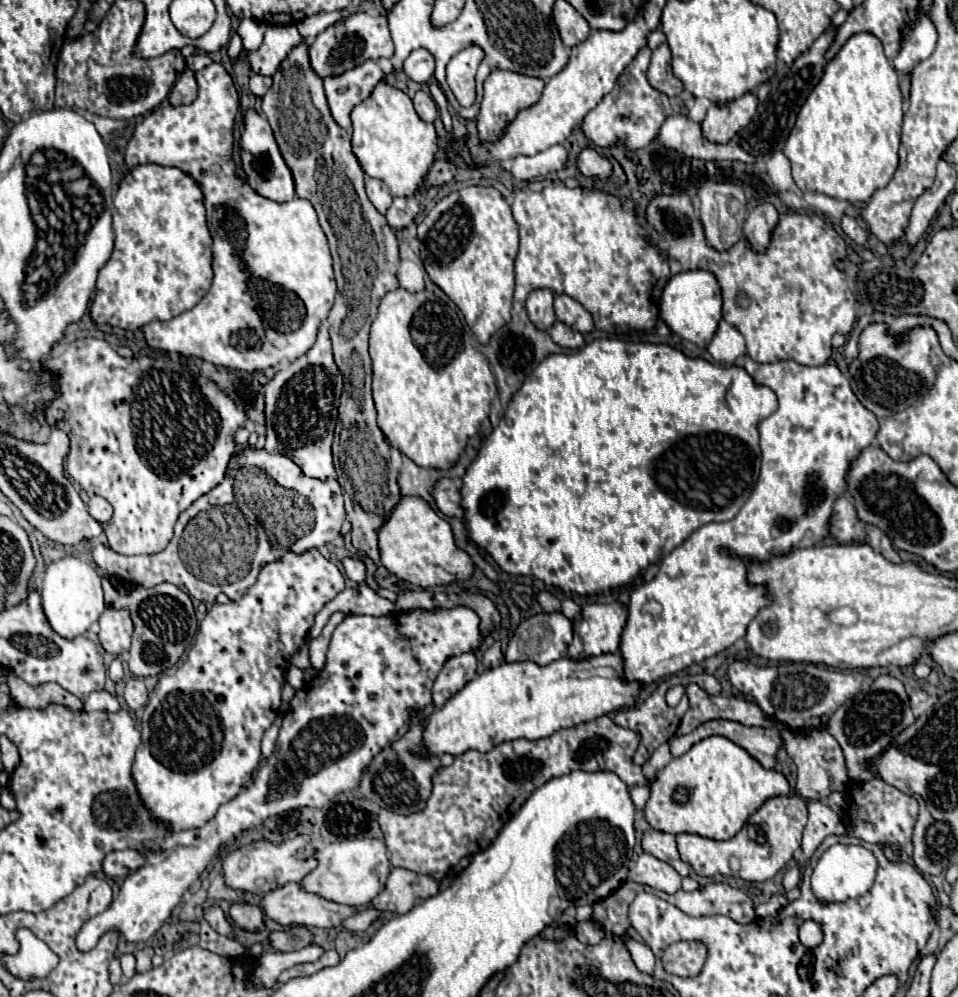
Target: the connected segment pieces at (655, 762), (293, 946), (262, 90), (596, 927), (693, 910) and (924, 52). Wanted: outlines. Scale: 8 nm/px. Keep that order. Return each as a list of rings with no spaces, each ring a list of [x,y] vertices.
[[[666,742],[666,744],[660,744],[660,746],[656,748],[656,752],[652,754],[652,758],[642,766],[642,768],[644,768],[644,776],[646,776],[646,778],[654,778],[654,774],[656,774],[660,768],[664,768],[670,760],[672,760],[670,744],[668,744],[668,742]]]
[[[292,926],[288,930],[272,930],[268,934],[268,944],[276,952],[294,952],[314,944],[314,934],[306,926]]]
[[[252,74],[250,76],[250,90],[256,96],[260,96],[260,98],[270,90],[270,84],[272,84],[272,78],[270,76],[258,76],[258,74]]]
[[[596,920],[578,922],[574,932],[576,932],[576,938],[584,944],[598,944],[604,938],[604,928]]]
[[[726,882],[722,884],[708,884],[704,888],[698,888],[696,892],[684,892],[678,890],[674,896],[658,890],[650,890],[658,898],[674,904],[676,908],[684,910],[688,916],[710,916],[710,914],[724,914],[740,924],[748,924],[756,920],[754,914],[754,902],[752,898],[742,892],[740,888],[734,888]]]
[[[920,14],[916,22],[902,30],[902,48],[894,58],[894,68],[898,72],[910,72],[922,58],[928,58],[936,46],[936,28],[928,16]]]

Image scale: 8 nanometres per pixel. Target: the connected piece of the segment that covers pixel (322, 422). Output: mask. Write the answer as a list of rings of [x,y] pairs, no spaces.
[[[322,322],[318,328],[316,344],[288,368],[278,370],[276,376],[266,384],[266,450],[290,456],[300,470],[318,480],[336,476],[332,464],[332,436],[336,426],[336,414],[342,392],[342,374],[334,364],[332,346],[328,336],[328,324]]]

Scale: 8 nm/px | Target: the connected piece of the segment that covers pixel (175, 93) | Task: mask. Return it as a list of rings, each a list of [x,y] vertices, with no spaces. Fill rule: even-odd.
[[[186,70],[180,80],[176,82],[176,86],[172,88],[170,94],[170,104],[190,104],[196,100],[196,80],[194,80],[194,72]]]

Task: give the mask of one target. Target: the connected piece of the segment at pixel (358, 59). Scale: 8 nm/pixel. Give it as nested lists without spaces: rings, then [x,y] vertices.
[[[356,12],[350,18],[338,20],[336,24],[320,32],[310,44],[310,64],[322,78],[330,74],[342,74],[344,70],[350,70],[368,58],[390,58],[392,54],[394,44],[390,38],[386,16],[368,16],[366,12]]]

